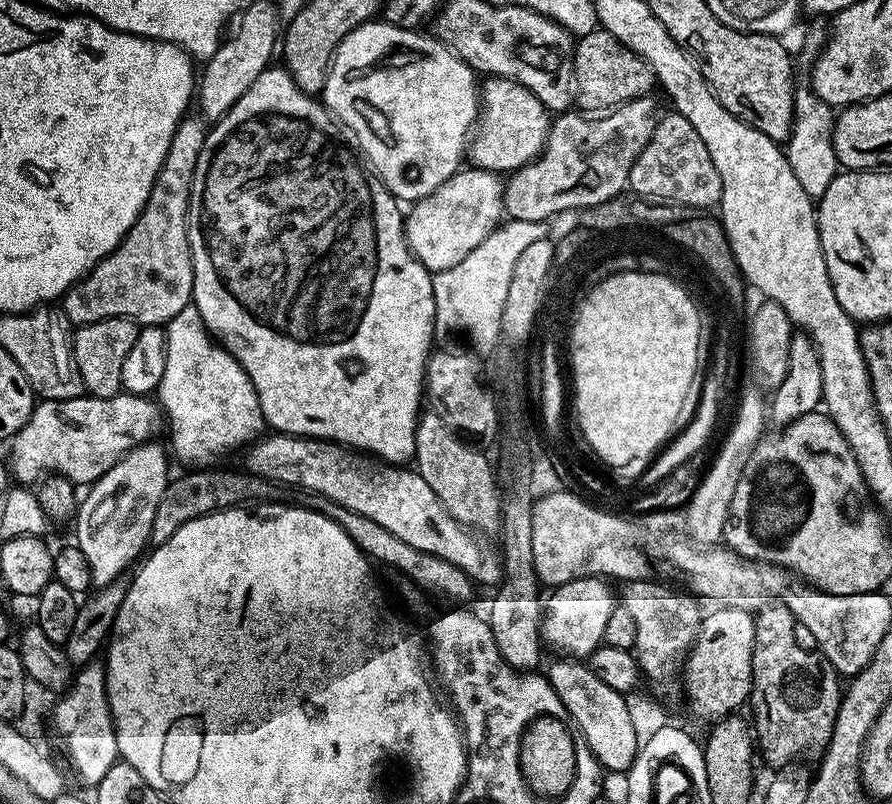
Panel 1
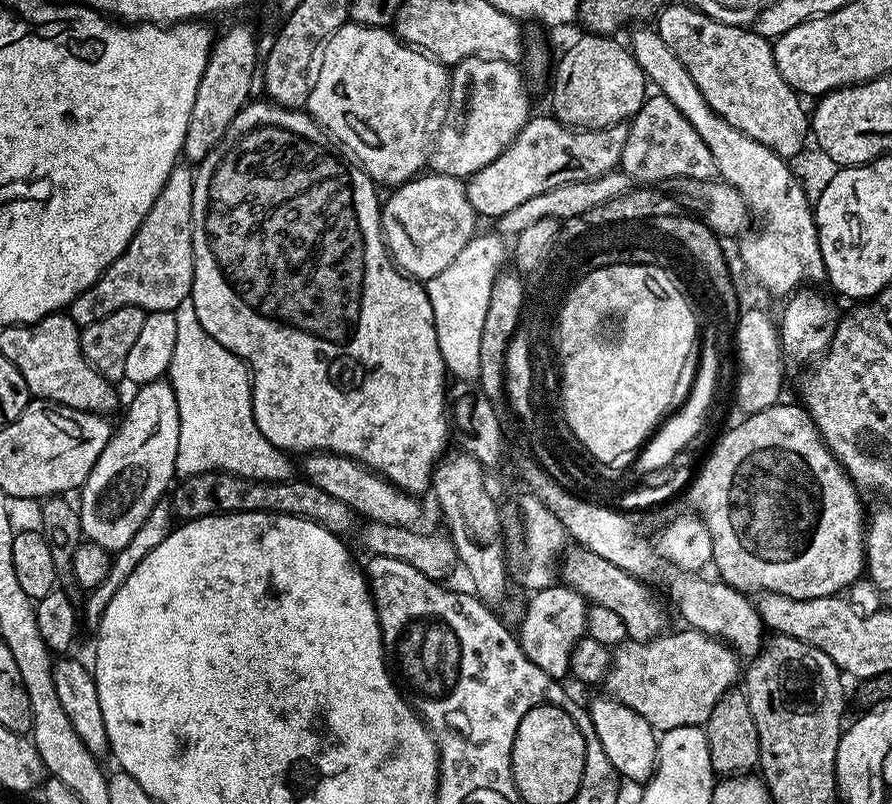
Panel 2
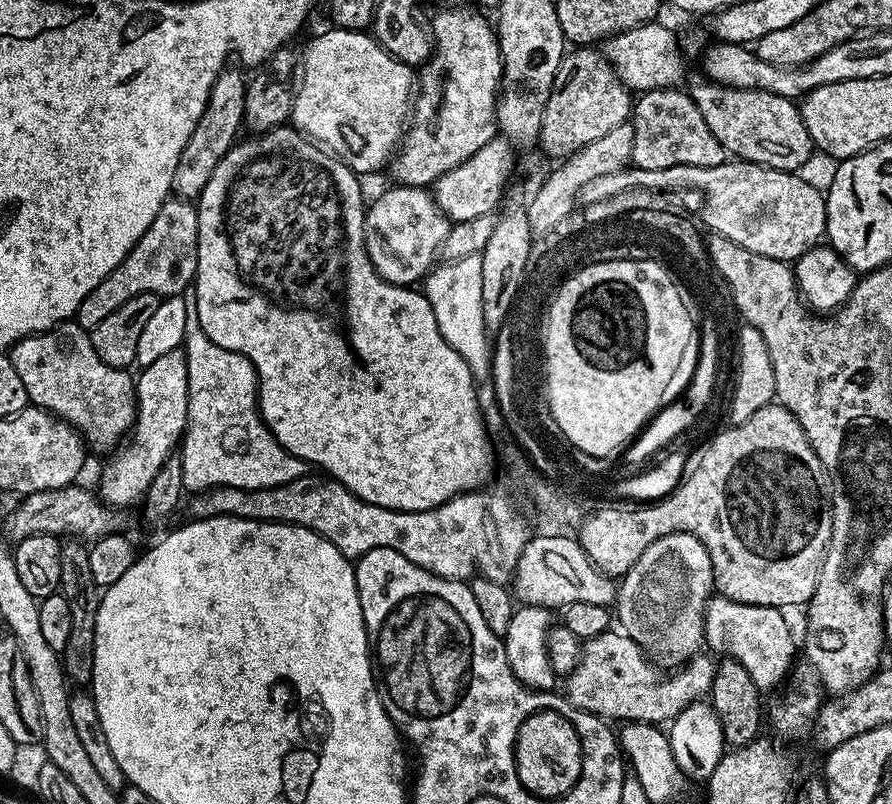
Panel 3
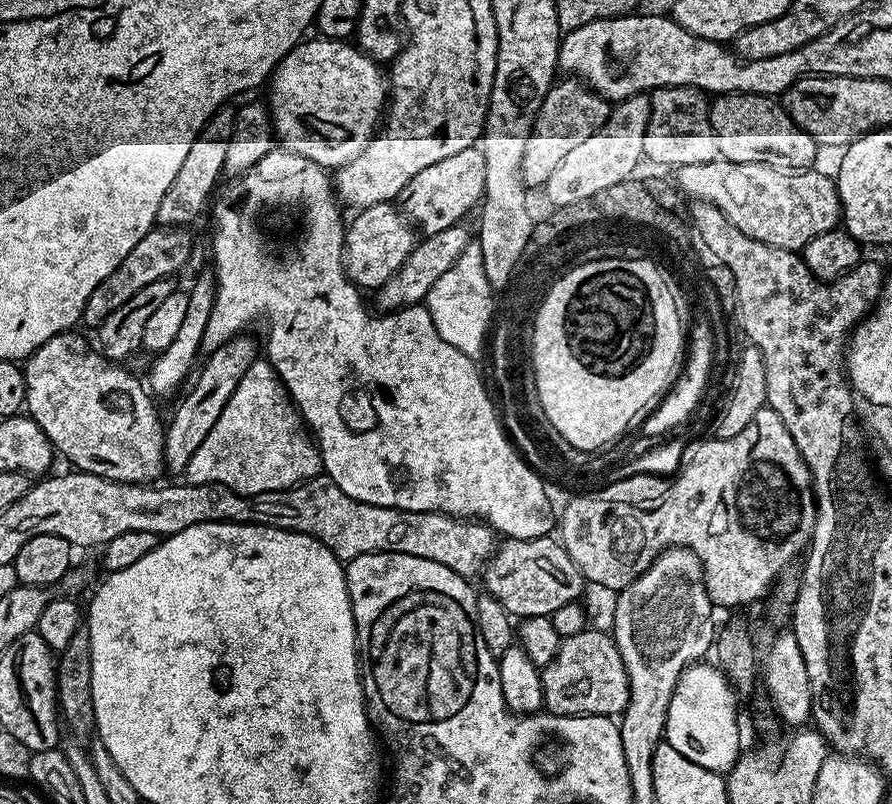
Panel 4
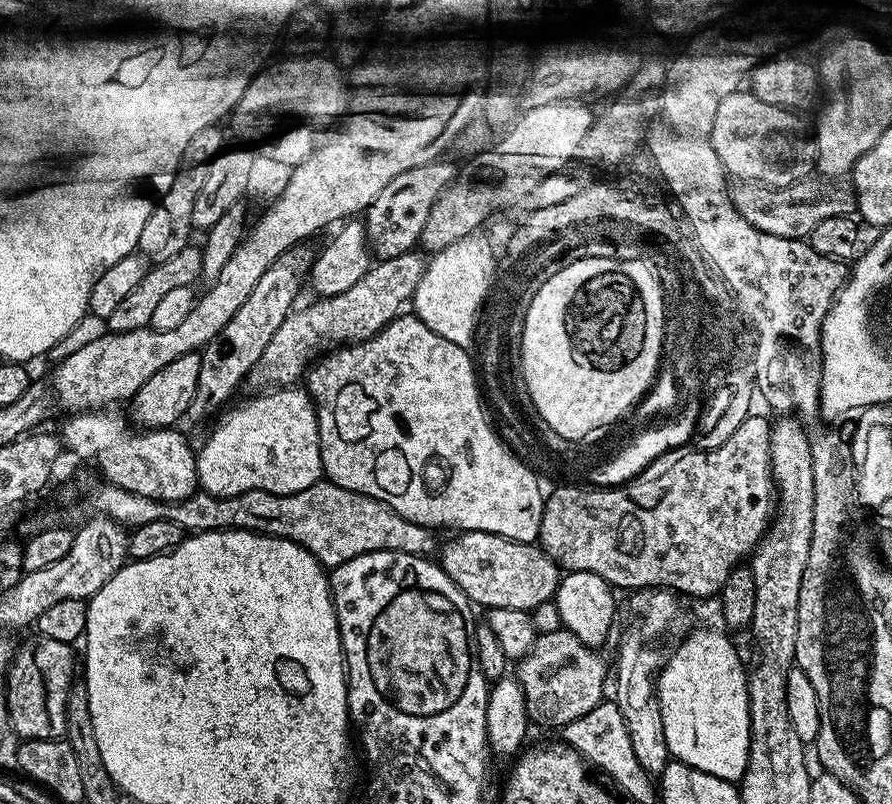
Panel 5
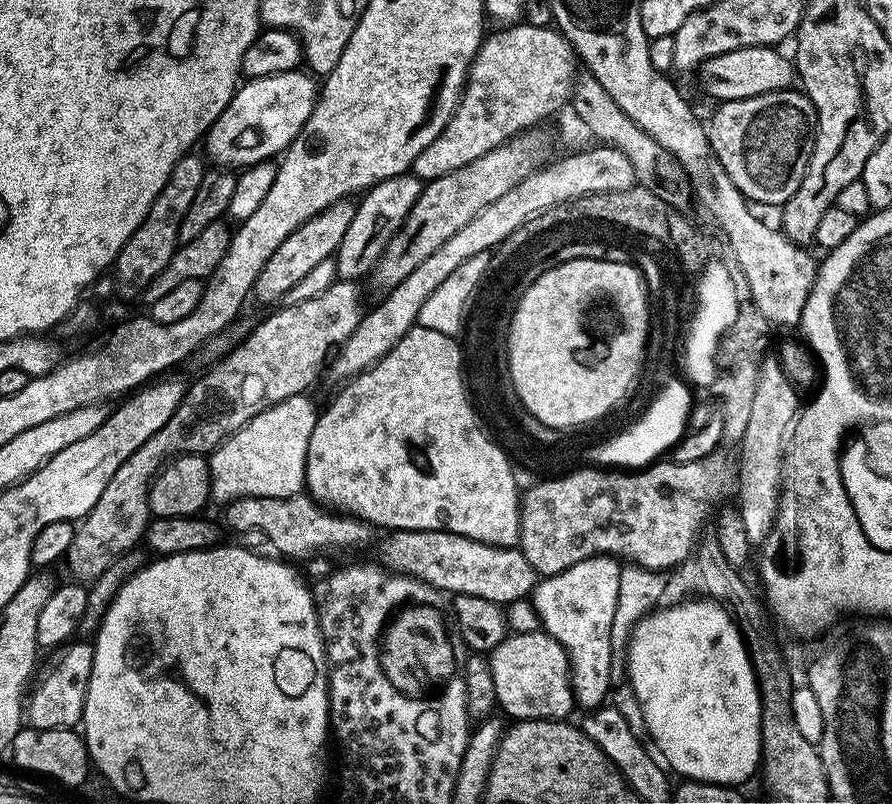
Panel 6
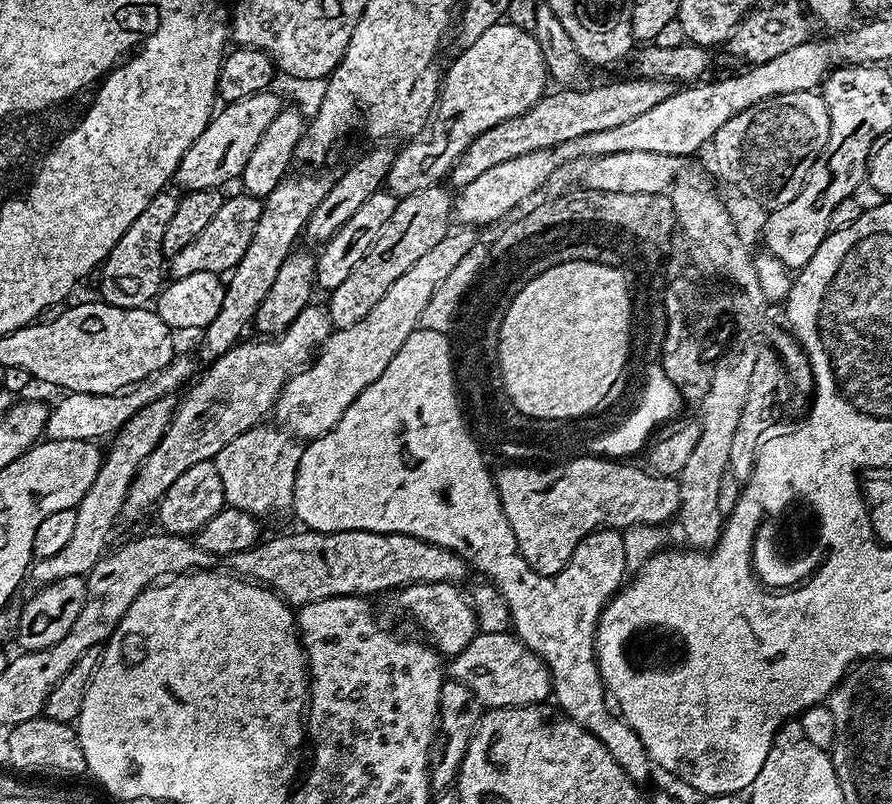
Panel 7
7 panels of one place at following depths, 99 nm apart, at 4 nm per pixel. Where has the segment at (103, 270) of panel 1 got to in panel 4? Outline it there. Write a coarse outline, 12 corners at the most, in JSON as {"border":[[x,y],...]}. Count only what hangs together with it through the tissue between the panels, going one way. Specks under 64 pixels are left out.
{"border":[[156,226],[86,298],[99,329],[142,286],[175,277],[192,256],[184,226]]}

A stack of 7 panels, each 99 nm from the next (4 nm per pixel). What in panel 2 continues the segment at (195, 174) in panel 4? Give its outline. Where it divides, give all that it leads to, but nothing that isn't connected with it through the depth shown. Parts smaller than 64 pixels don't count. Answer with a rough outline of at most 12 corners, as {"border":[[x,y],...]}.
{"border":[[236,24],[208,54],[183,159],[217,148],[249,103],[256,36]]}

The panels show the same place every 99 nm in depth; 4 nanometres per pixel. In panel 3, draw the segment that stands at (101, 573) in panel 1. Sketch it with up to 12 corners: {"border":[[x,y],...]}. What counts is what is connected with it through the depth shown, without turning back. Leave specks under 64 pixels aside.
{"border":[[186,358],[141,367],[136,421],[98,495],[139,505],[188,426]]}

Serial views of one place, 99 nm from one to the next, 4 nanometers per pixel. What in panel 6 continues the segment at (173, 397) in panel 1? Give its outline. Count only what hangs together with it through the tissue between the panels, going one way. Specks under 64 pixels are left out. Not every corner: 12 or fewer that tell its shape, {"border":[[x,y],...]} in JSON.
{"border":[[286,398],[211,453],[211,499],[305,491],[318,408]]}

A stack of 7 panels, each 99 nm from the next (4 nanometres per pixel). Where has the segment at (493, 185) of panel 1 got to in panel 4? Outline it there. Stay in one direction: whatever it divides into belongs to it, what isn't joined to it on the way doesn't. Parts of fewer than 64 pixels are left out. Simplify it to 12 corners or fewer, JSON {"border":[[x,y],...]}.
{"border":[[391,203],[363,208],[345,229],[345,272],[383,286],[416,245]]}

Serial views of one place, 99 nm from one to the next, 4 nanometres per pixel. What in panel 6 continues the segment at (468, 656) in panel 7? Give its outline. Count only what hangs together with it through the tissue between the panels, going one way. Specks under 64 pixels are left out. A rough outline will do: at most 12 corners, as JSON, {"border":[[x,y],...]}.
{"border":[[547,632],[488,656],[499,711],[568,720],[572,668]]}

